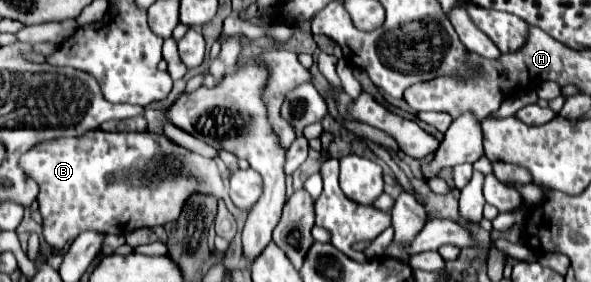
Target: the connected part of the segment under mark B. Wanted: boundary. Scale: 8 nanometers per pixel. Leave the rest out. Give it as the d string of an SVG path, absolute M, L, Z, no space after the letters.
M91 130L81 138L57 138L57 140L43 142L41 146L35 146L33 150L25 152L21 156L19 164L39 184L37 200L39 200L39 210L41 210L41 216L43 216L43 234L45 234L45 240L49 242L49 246L53 246L53 248L63 248L67 242L73 242L83 230L97 230L101 234L123 234L125 236L125 234L129 234L129 232L133 232L137 228L163 226L163 224L175 222L179 218L179 212L181 212L185 200L193 192L207 192L207 194L213 194L215 198L221 198L223 192L225 192L221 176L219 176L219 170L217 170L213 160L203 158L199 154L193 154L189 150L183 150L183 148L175 146L173 142L169 142L163 134L151 134L151 132L101 132L101 130Z

